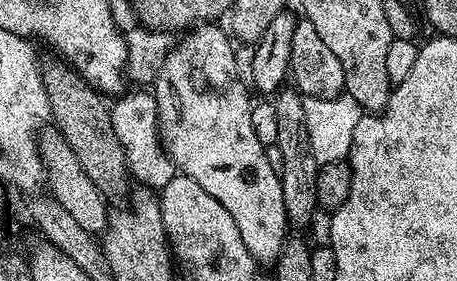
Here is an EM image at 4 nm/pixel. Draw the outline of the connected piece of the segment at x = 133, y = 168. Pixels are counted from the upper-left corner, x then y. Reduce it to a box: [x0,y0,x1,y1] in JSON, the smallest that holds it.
[111,91,178,191]

